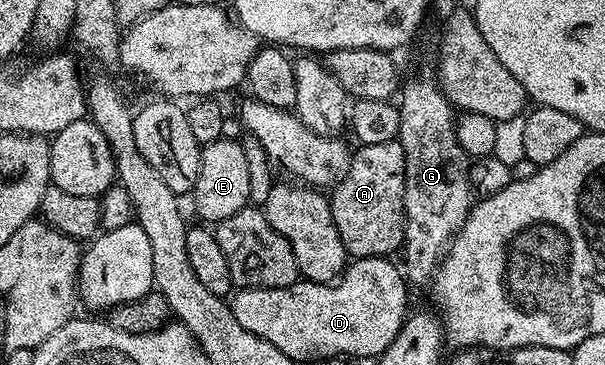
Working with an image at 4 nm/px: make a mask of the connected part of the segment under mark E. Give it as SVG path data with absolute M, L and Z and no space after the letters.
M222 137L218 141L210 141L200 148L200 164L198 165L198 181L190 193L190 199L196 202L196 211L203 222L215 225L226 221L226 217L234 217L243 207L249 206L252 195L252 163L248 160L248 151L236 137Z

